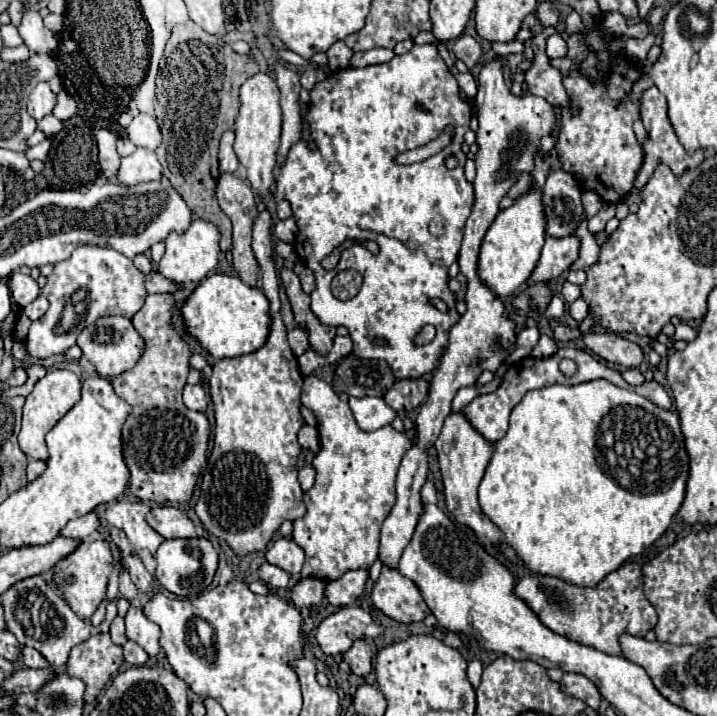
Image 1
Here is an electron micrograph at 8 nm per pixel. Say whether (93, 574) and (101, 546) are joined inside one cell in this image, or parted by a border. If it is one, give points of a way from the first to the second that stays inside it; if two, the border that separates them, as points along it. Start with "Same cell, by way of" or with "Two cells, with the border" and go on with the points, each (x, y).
Same cell, by way of (87, 571)

